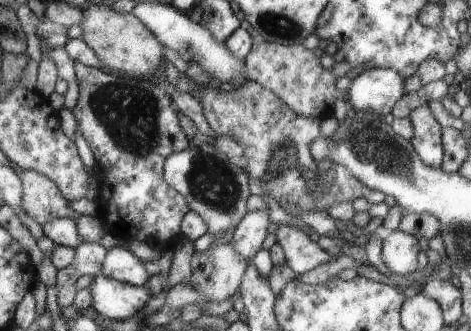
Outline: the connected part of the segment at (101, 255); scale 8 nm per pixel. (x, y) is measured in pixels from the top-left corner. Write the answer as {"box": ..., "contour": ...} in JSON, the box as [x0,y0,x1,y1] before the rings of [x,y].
{"box":[57,241,108,308],"contour":[[[82,241],[74,251],[74,261],[63,270],[58,271],[57,290],[59,308],[74,306],[77,293],[75,283],[85,275],[97,276],[103,268],[108,250],[101,244]]]}

